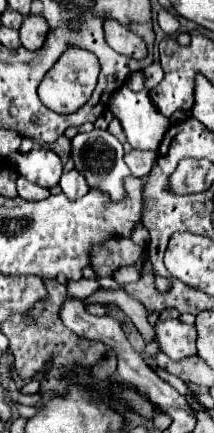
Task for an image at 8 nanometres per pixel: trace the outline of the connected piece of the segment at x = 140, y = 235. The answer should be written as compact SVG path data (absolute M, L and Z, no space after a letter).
M138 224L132 231L131 240L142 248L145 248L150 240L150 236L147 229L142 224Z

